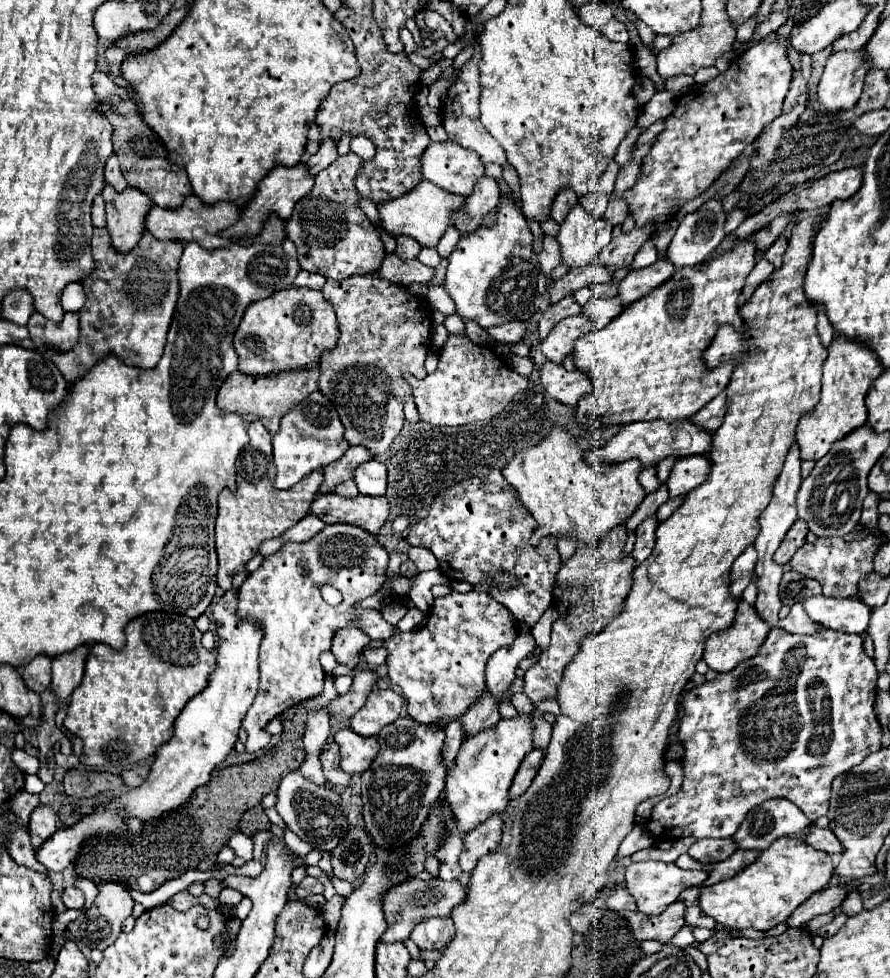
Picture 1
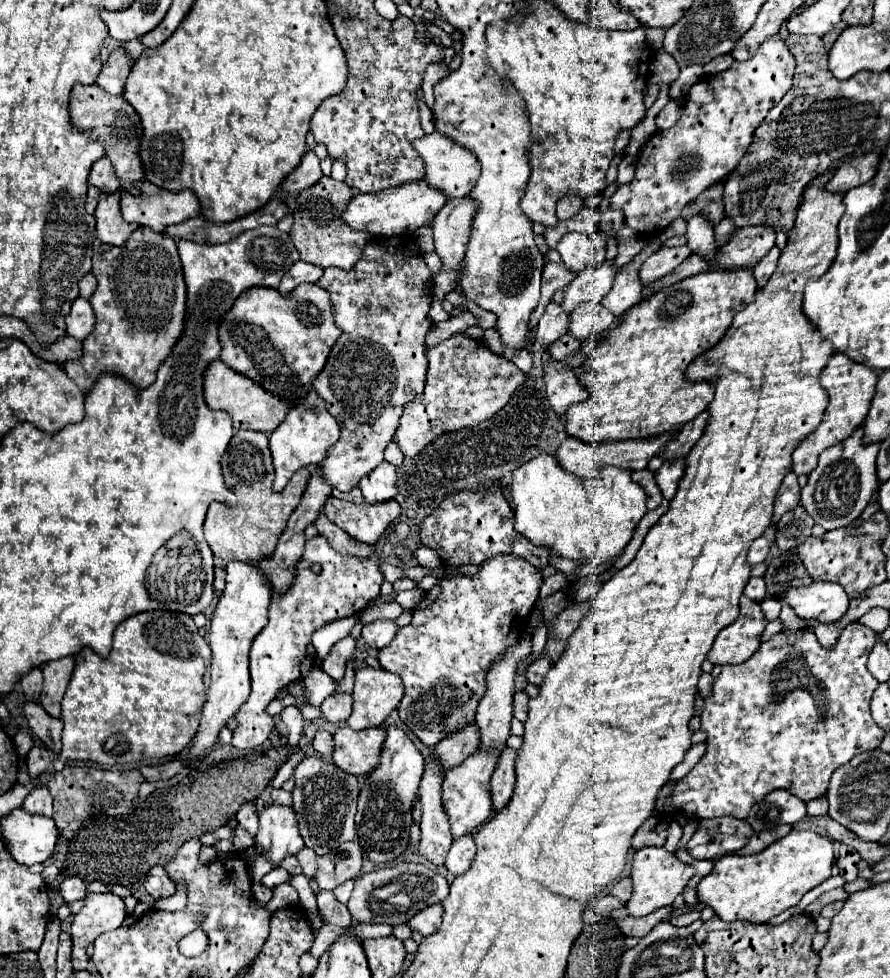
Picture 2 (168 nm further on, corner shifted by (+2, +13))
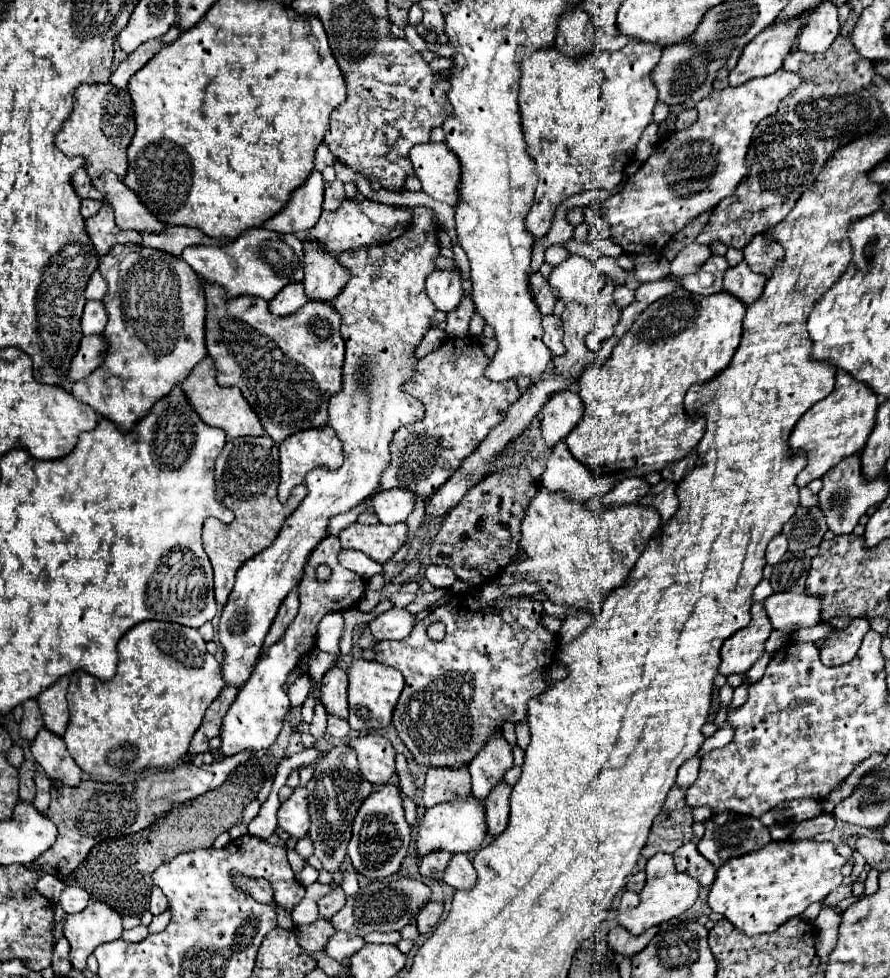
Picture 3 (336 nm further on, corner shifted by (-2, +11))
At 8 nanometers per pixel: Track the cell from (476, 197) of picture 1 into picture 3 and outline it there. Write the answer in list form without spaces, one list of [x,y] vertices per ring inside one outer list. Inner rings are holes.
[[[454,265],[454,269],[436,269],[430,273],[426,279],[426,295],[438,311],[454,311],[464,297],[460,267]]]

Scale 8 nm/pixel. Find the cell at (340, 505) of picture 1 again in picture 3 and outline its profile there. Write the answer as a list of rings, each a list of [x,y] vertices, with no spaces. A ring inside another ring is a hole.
[[[352,523],[340,531],[340,543],[346,549],[358,549],[378,563],[386,563],[406,543],[408,523],[360,525]]]

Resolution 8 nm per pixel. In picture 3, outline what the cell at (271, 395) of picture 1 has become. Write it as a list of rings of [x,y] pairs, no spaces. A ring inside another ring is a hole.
[[[204,357],[184,379],[184,389],[188,391],[188,399],[192,399],[192,407],[196,407],[196,413],[204,419],[204,423],[212,427],[220,427],[226,431],[228,437],[246,437],[246,435],[264,435],[264,427],[260,423],[260,417],[250,407],[250,403],[244,399],[242,391],[238,387],[222,387],[216,383],[216,367],[214,361]]]

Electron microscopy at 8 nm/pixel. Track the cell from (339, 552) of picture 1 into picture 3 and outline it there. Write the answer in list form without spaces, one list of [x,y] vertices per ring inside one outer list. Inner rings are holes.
[[[324,537],[318,547],[310,553],[308,563],[304,567],[304,577],[302,577],[302,607],[296,615],[296,619],[288,625],[288,631],[284,631],[284,637],[280,637],[280,641],[276,641],[274,645],[270,645],[260,659],[254,665],[254,671],[248,679],[248,683],[238,691],[236,701],[232,703],[226,719],[224,719],[224,727],[222,727],[222,753],[224,755],[234,755],[240,751],[258,751],[258,749],[268,749],[284,723],[284,717],[290,709],[290,701],[288,695],[284,693],[284,683],[286,677],[290,675],[292,669],[296,669],[300,665],[300,659],[304,655],[308,655],[314,645],[316,645],[316,629],[318,623],[324,615],[328,613],[336,613],[336,611],[348,611],[358,607],[360,599],[366,593],[366,579],[362,579],[360,575],[356,575],[354,571],[344,569],[338,563],[338,551],[340,551],[340,543],[338,537]],[[326,563],[332,567],[332,577],[326,583],[318,583],[314,577],[314,569]]]

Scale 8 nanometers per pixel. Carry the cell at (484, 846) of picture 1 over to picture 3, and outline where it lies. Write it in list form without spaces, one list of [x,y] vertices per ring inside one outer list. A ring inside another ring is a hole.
[[[454,853],[442,877],[454,889],[470,889],[476,883],[476,869],[466,853]]]

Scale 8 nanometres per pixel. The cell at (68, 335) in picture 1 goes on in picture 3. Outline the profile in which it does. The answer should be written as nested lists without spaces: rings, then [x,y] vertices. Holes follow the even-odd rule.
[[[86,301],[84,315],[82,315],[82,333],[84,335],[102,333],[106,321],[108,321],[108,315],[104,311],[104,305],[100,301]]]

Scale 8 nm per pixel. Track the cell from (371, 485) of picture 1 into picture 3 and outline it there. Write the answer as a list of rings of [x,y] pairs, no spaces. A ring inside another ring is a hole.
[[[392,487],[388,491],[378,491],[370,499],[380,523],[398,523],[406,521],[410,511],[414,509],[412,493],[400,487]]]

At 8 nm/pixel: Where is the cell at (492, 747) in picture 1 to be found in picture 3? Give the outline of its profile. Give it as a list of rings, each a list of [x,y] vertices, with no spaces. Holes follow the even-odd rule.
[[[472,793],[460,801],[438,803],[430,807],[418,829],[418,855],[424,857],[428,851],[446,849],[450,853],[470,853],[476,851],[486,837],[486,819],[484,819],[484,801],[476,799]]]

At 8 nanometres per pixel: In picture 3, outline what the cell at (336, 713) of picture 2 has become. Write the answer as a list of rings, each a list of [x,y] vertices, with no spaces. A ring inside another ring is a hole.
[[[330,715],[328,717],[328,733],[334,735],[334,737],[338,737],[338,739],[348,737],[348,733],[350,733],[348,719],[340,719],[338,715]]]

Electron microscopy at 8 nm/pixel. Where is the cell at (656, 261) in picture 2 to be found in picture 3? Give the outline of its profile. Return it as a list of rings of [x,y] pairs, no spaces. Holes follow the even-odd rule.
[[[690,243],[688,247],[684,247],[672,261],[670,261],[670,273],[676,277],[684,277],[690,273],[696,273],[700,263],[706,263],[710,255],[710,247],[708,245],[698,245],[698,243]]]

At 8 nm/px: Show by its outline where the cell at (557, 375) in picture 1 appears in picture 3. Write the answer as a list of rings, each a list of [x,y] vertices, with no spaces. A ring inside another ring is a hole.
[[[556,391],[542,407],[542,435],[548,447],[562,441],[582,419],[584,403],[572,391]]]

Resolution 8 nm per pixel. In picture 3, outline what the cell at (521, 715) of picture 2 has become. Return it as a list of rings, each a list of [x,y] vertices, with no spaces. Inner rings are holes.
[[[518,721],[516,723],[516,735],[518,735],[518,745],[524,749],[528,745],[528,739],[530,739],[530,729],[528,729],[528,721]]]

